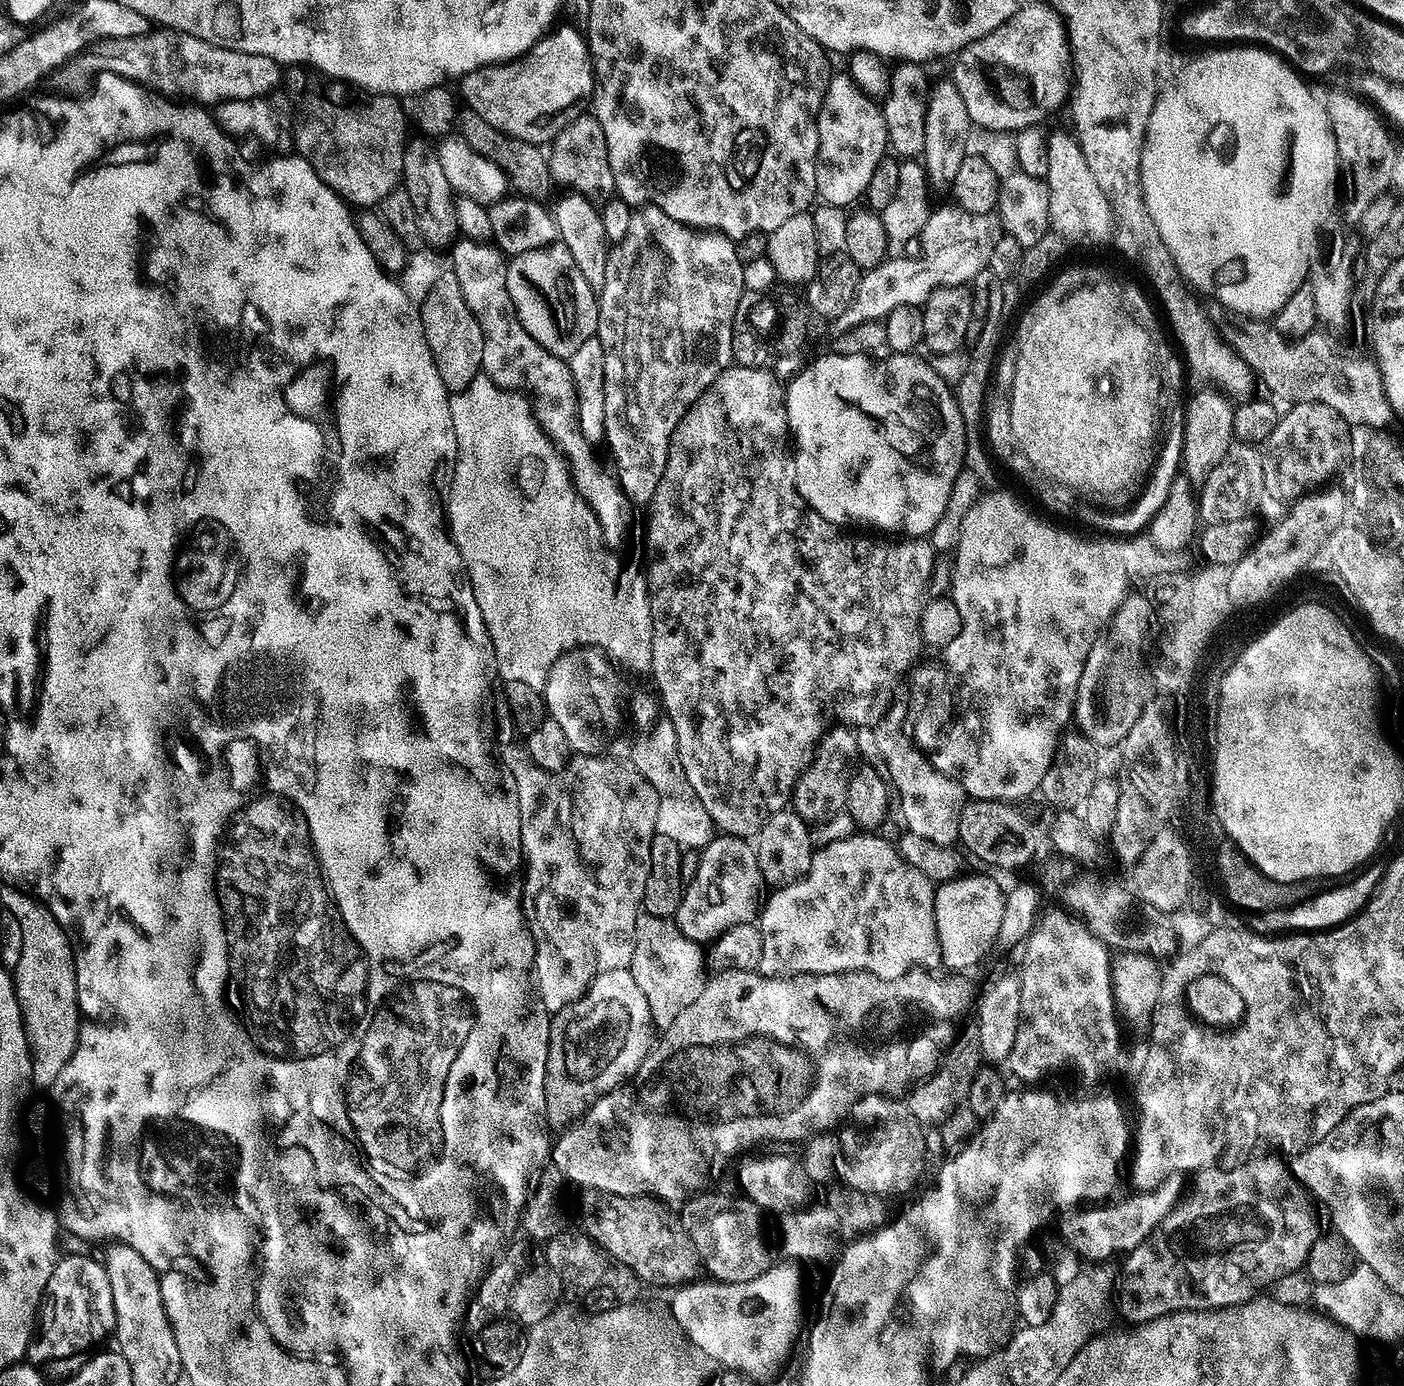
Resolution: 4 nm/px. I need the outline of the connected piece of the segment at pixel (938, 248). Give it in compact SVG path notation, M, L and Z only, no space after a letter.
M955 206L940 208L936 213L929 215L924 223L924 229L920 231L918 245L920 244L920 256L912 257L912 254L885 258L878 266L867 269L861 275L858 282L858 290L850 302L850 306L840 315L838 321L841 329L853 328L858 324L864 324L867 320L883 321L898 306L923 306L930 298L935 288L954 286L955 284L967 285L979 272L988 267L990 250L994 243L992 236L991 215L975 216L966 210Z

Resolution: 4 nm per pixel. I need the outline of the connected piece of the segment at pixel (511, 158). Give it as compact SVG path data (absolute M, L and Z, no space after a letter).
M467 110L459 113L458 135L475 152L482 154L482 158L486 158L490 162L494 162L494 166L498 166L498 170L508 179L509 189L513 193L519 194L529 200L543 201L545 199L544 195L551 188L554 188L554 181L548 170L548 157L541 145L531 144L525 140L508 136L505 132L494 130L494 126L482 122L482 118L478 118L478 114Z

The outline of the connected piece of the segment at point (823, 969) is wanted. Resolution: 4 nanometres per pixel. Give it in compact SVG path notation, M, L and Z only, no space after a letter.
M854 834L850 838L842 838L838 842L830 842L824 847L817 847L812 853L810 870L798 882L785 888L777 888L771 893L772 897L763 901L758 913L758 927L762 934L762 962L758 969L762 976L795 976L797 974L834 974L835 972L868 972L880 980L893 980L902 974L916 970L936 970L941 967L940 943L938 930L934 922L934 898L936 888L922 870L914 870L900 857L897 845L888 840L883 840L880 834Z

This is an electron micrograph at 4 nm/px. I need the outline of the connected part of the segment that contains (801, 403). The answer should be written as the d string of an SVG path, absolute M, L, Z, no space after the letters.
M837 352L827 355L818 357L813 364L806 365L804 369L801 367L791 377L793 380L787 381L786 384L784 401L788 411L788 431L794 441L798 494L802 494L808 506L818 514L822 514L822 518L835 524L844 526L847 525L847 520L861 520L872 528L881 528L884 531L881 533L884 534L903 534L908 538L927 537L934 530L938 518L942 518L946 510L946 502L950 502L950 490L954 486L954 478L958 478L958 474L964 467L968 432L956 405L953 389L922 357L916 356L920 354L888 354L883 358L843 356Z

